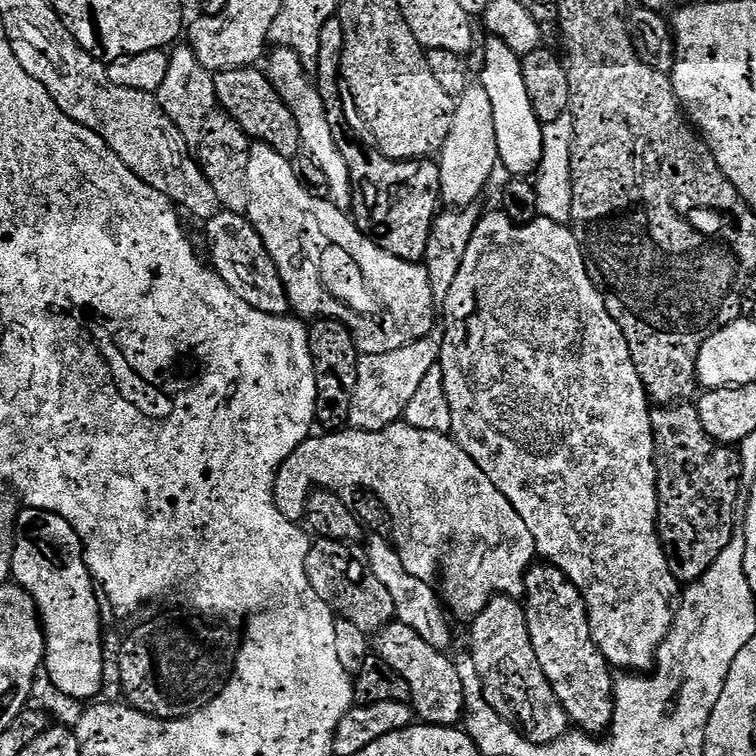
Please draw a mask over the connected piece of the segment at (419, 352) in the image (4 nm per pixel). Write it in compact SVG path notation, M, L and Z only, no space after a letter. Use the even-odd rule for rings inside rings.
M439 335L423 336L386 354L361 355L358 362L358 386L350 406L347 427L358 432L373 432L397 423L403 417L410 398L418 391L422 378L440 362Z

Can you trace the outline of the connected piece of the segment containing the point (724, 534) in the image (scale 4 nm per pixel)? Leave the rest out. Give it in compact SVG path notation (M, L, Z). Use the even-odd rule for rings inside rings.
M681 402L671 406L660 406L652 414L652 433L656 439L656 489L658 490L658 518L656 531L660 534L660 542L668 554L668 565L674 578L681 585L693 584L710 566L714 566L714 558L726 550L731 542L734 529L738 524L736 507L741 507L742 492L740 484L744 480L744 467L740 461L739 451L727 444L719 444L714 438L702 430L702 418L698 418L695 403Z

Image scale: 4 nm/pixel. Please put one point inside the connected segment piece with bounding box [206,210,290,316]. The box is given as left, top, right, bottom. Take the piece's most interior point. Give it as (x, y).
(239, 256)

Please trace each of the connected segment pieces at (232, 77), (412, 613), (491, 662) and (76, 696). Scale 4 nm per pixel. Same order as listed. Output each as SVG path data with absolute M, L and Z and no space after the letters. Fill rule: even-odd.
M259 67L217 72L215 78L217 105L248 135L249 141L270 146L278 150L278 154L289 158L301 155L298 122L294 122L294 114L290 114L286 102L282 102L267 75Z
M369 535L366 540L366 545L368 544L366 563L372 569L374 578L378 578L378 582L382 582L382 586L386 586L386 590L390 590L390 598L394 598L396 620L410 626L410 630L414 630L414 634L418 634L418 638L430 642L430 646L434 646L442 653L447 653L448 647L452 644L452 630L444 618L445 609L442 607L442 600L437 589L435 592L429 581L414 578L414 574L410 574L406 570L406 566L402 566L402 558L385 537L384 541L380 536L371 536Z
M495 596L472 621L472 649L470 655L482 686L486 702L497 714L510 724L515 724L527 740L535 744L553 744L568 735L570 721L562 702L554 694L542 666L538 666L538 654L530 642L530 630L526 622L524 605L510 596Z
M28 508L27 512L17 515L16 518L16 549L14 550L14 558L12 559L12 575L11 579L19 584L21 588L25 588L30 594L30 598L36 603L37 610L40 611L40 623L44 625L44 663L43 671L48 671L48 680L61 692L64 696L69 696L72 700L88 700L84 702L92 702L97 699L96 696L104 688L104 628L100 625L100 604L102 608L102 600L98 595L98 585L92 579L90 570L84 561L84 547L78 538L78 534L74 530L74 526L70 526L68 522L58 514L53 512L43 512L37 508Z

